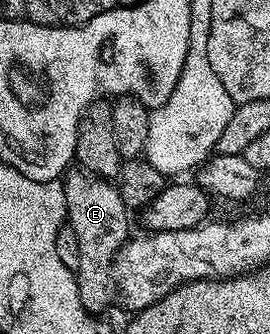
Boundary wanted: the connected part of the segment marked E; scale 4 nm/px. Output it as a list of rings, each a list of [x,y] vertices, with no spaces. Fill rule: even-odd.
[[[61,179],[66,201],[66,222],[76,232],[76,244],[80,248],[80,264],[76,271],[80,304],[84,304],[86,313],[101,315],[101,310],[112,302],[114,288],[114,261],[120,248],[131,237],[130,216],[117,185],[108,180],[106,190],[70,190],[70,182]]]

